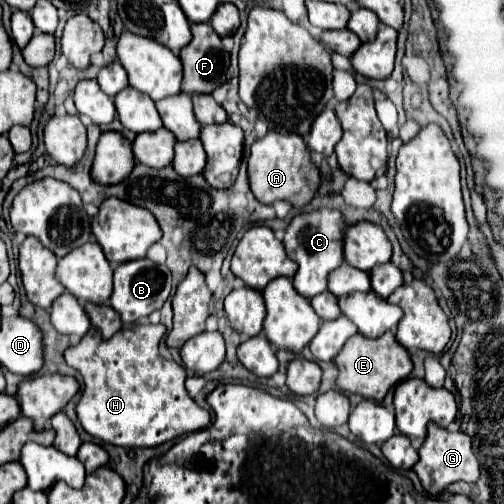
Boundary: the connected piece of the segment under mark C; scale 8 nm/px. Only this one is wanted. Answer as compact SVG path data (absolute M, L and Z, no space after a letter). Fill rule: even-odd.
M321 208L315 212L305 212L305 214L297 214L287 230L285 230L285 250L287 256L291 260L295 260L299 264L297 274L293 276L293 288L305 296L307 300L311 300L313 296L321 294L327 290L327 276L331 270L339 268L345 260L343 254L343 214L335 208Z

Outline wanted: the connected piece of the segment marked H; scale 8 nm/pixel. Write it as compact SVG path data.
M135 324L129 330L119 330L113 338L103 340L97 328L91 328L77 346L65 350L67 366L83 376L83 394L77 404L77 418L83 430L107 444L127 448L153 448L187 432L205 428L211 416L185 390L185 368L159 354L159 342L165 336L163 324Z

